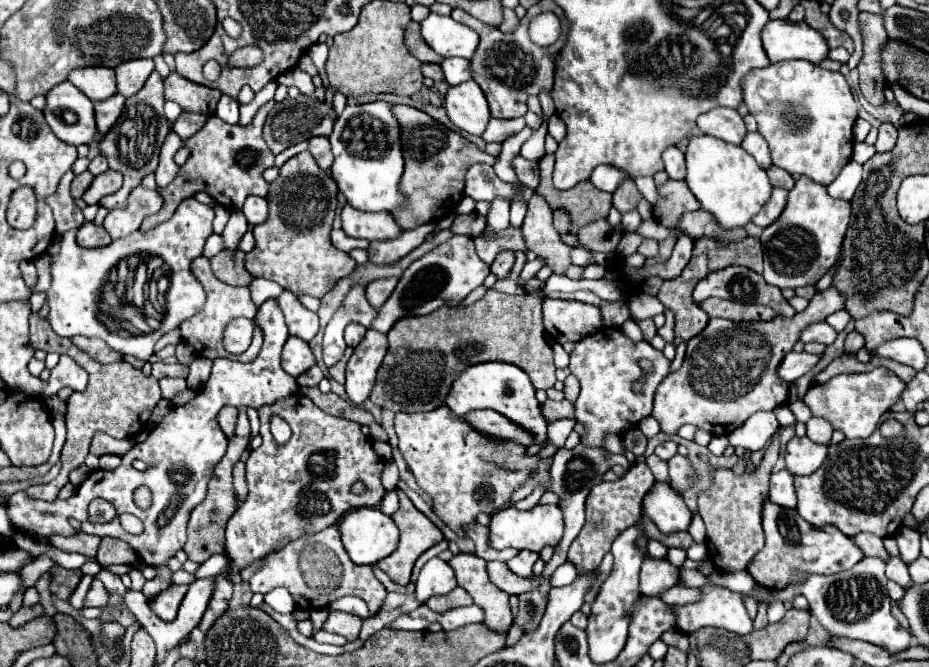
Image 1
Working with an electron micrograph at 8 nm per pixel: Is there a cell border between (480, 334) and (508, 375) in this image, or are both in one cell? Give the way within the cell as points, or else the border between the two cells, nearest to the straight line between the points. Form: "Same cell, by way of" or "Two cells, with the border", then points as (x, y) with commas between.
Two cells, with the border (450, 387), (455, 381), (456, 375), (461, 374), (469, 366), (482, 364), (483, 362), (503, 361), (524, 370), (529, 375), (536, 390)

